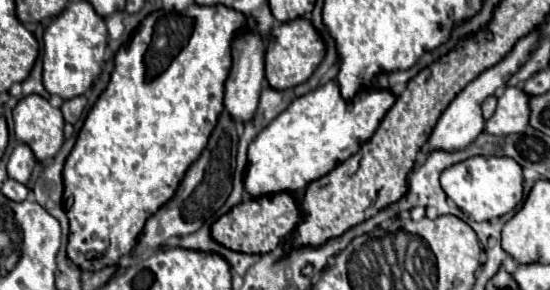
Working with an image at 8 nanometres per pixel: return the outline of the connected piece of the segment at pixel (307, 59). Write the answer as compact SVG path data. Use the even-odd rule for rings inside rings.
M307 19L279 23L271 29L265 53L265 79L271 89L285 91L307 81L325 55L325 45Z

